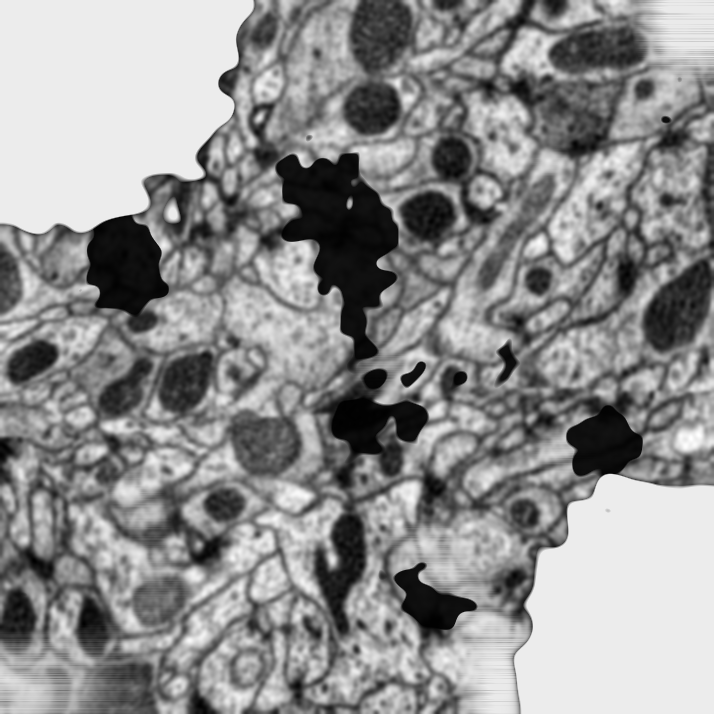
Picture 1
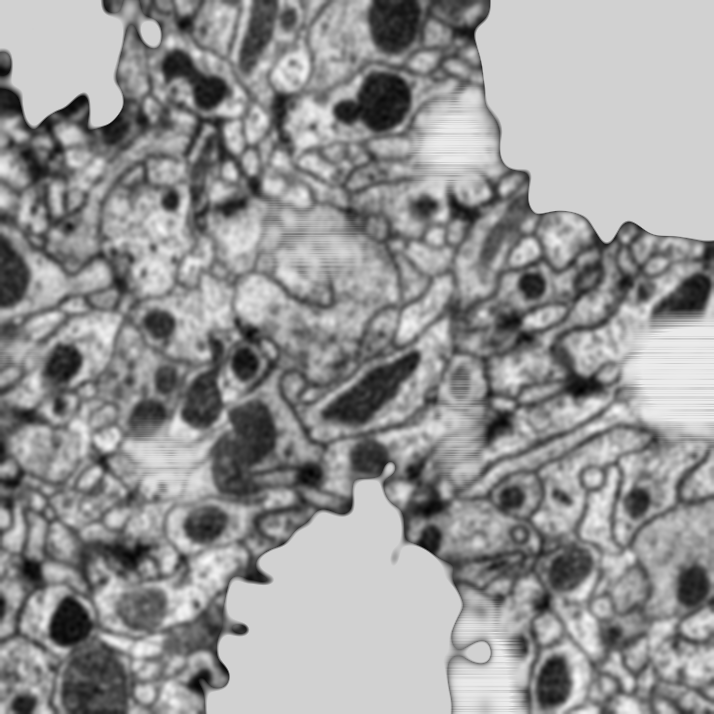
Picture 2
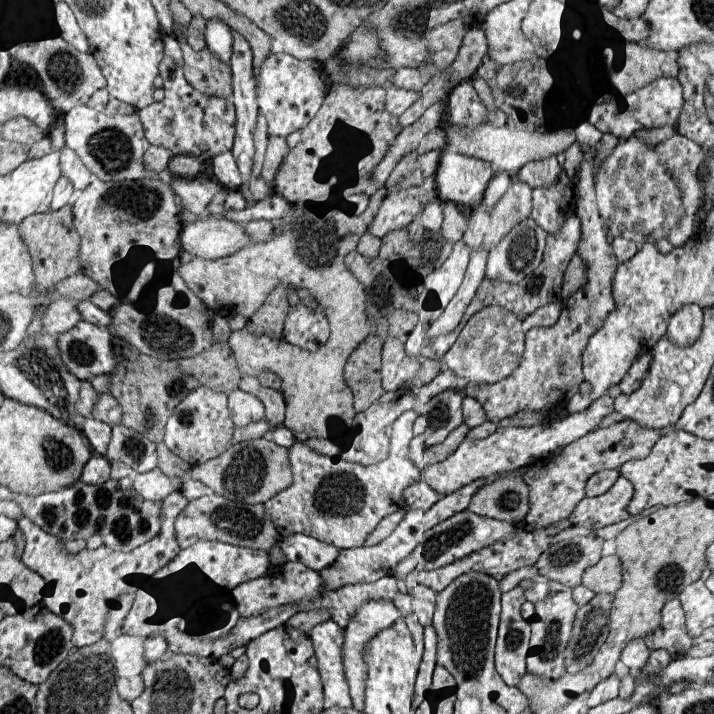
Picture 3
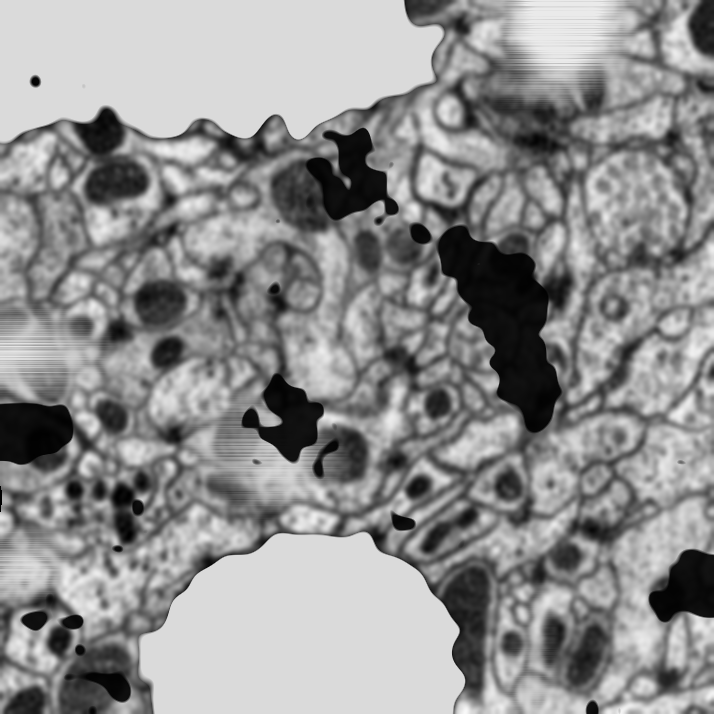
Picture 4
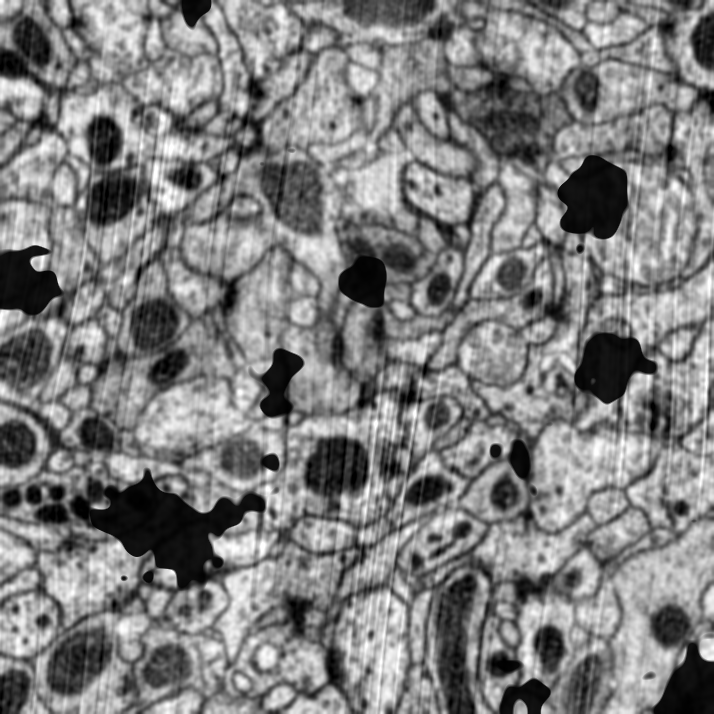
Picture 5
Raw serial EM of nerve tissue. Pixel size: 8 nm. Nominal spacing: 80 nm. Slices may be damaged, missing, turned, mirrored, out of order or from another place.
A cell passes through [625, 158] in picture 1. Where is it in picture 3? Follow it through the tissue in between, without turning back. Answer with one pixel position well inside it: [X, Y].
[551, 207]

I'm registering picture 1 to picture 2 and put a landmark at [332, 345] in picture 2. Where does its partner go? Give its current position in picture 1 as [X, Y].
[321, 350]

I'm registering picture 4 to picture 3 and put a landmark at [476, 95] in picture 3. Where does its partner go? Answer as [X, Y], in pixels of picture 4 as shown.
[464, 105]

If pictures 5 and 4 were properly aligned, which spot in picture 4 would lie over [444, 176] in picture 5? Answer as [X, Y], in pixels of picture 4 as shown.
[446, 160]

